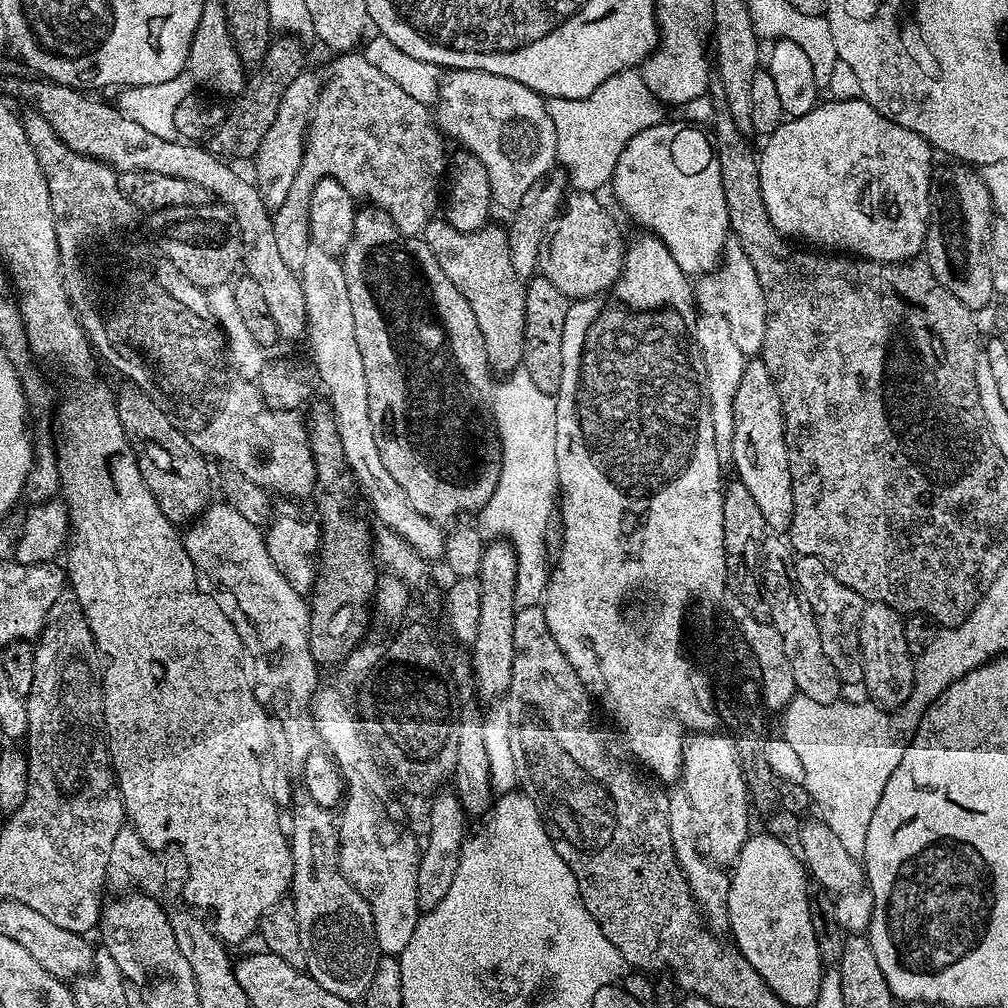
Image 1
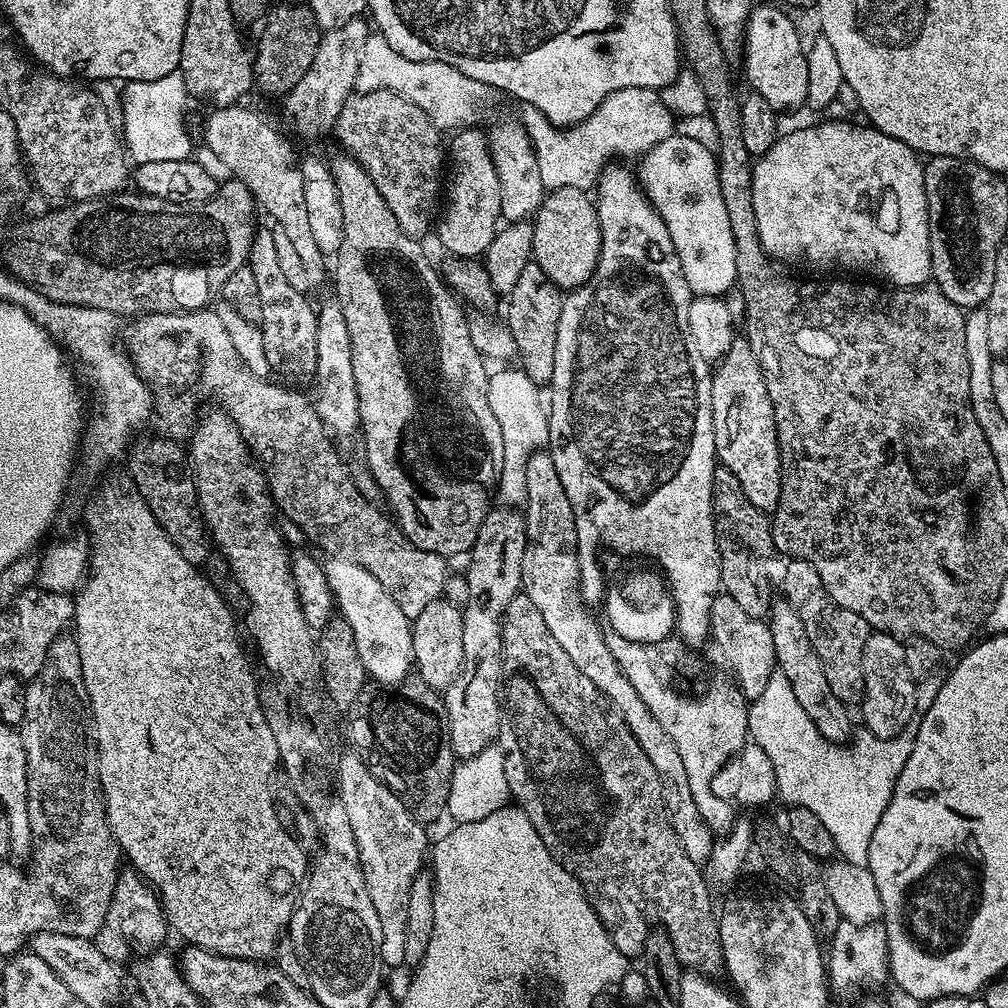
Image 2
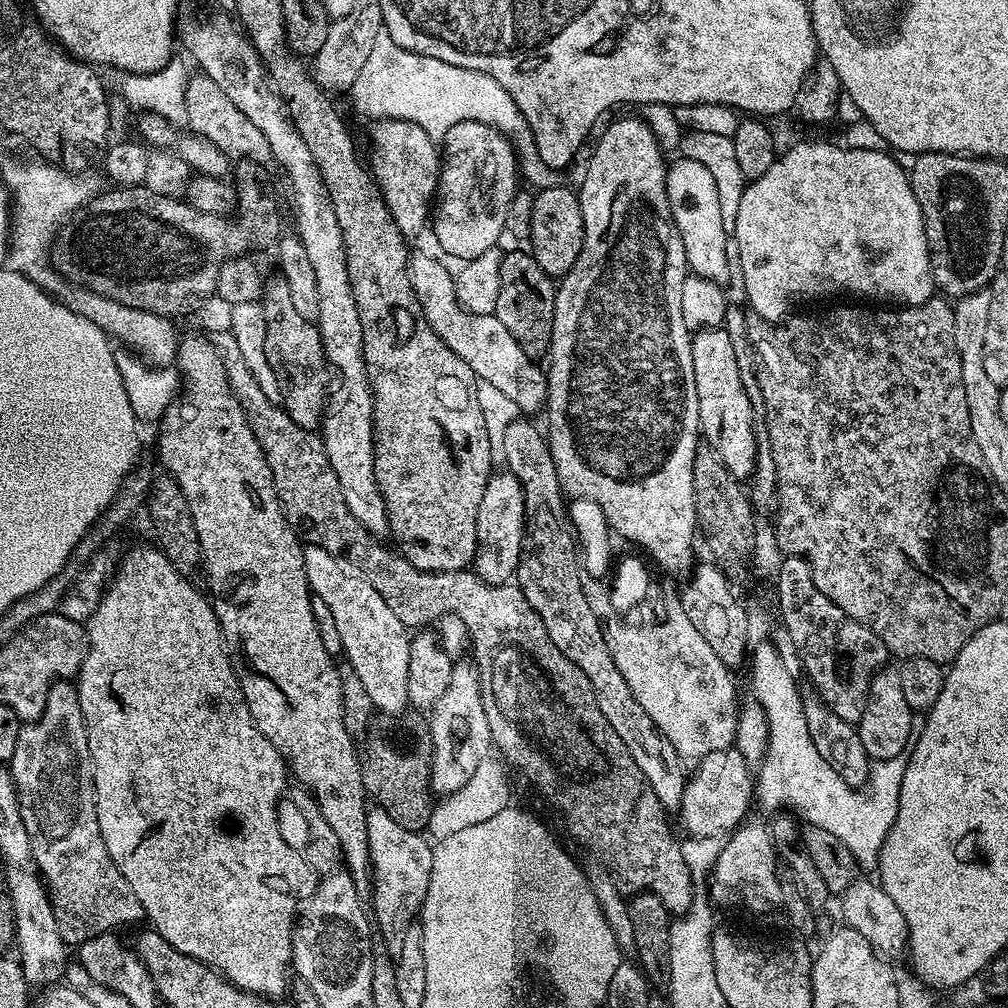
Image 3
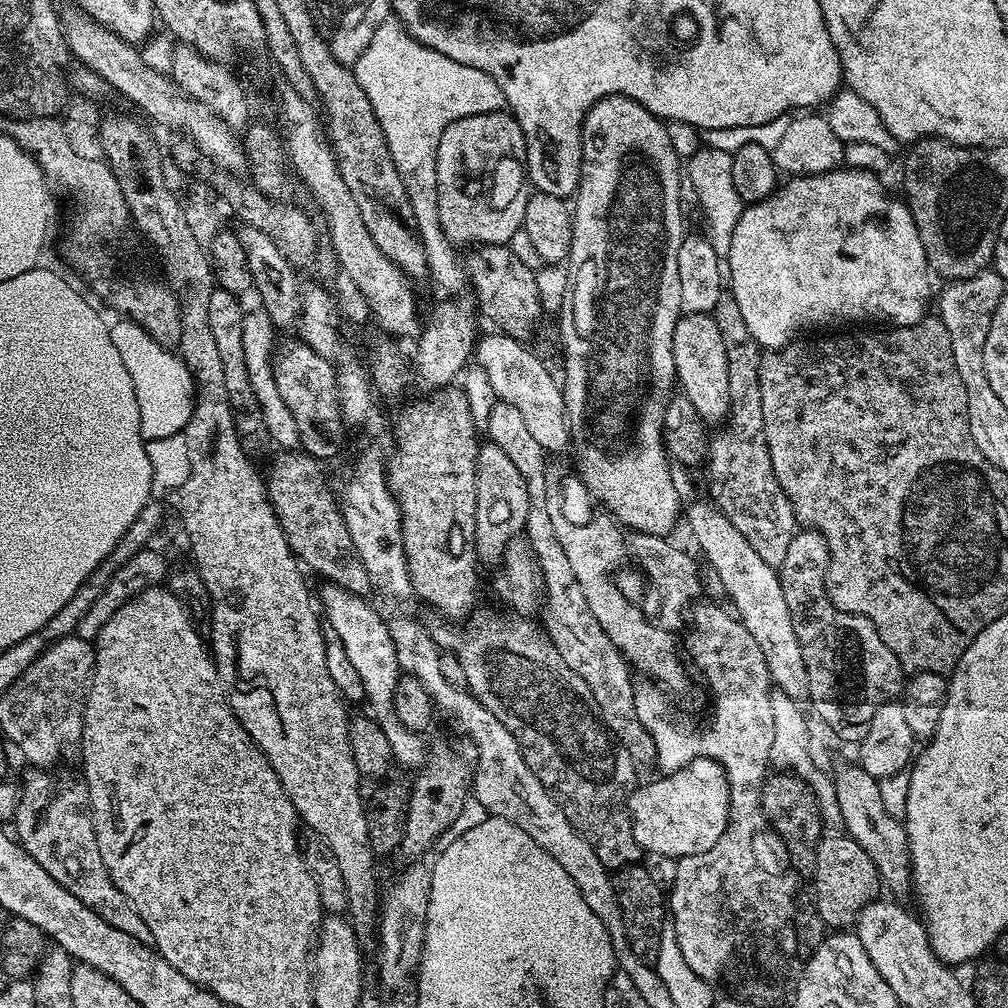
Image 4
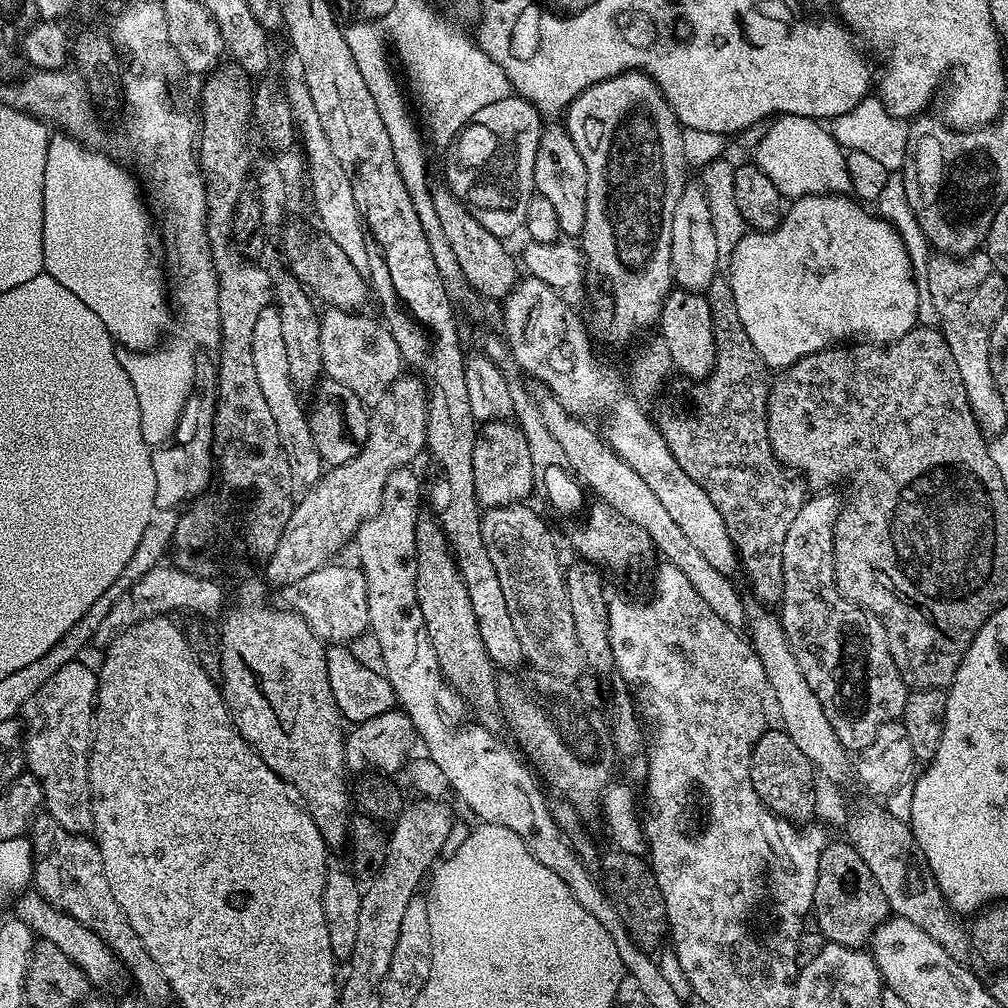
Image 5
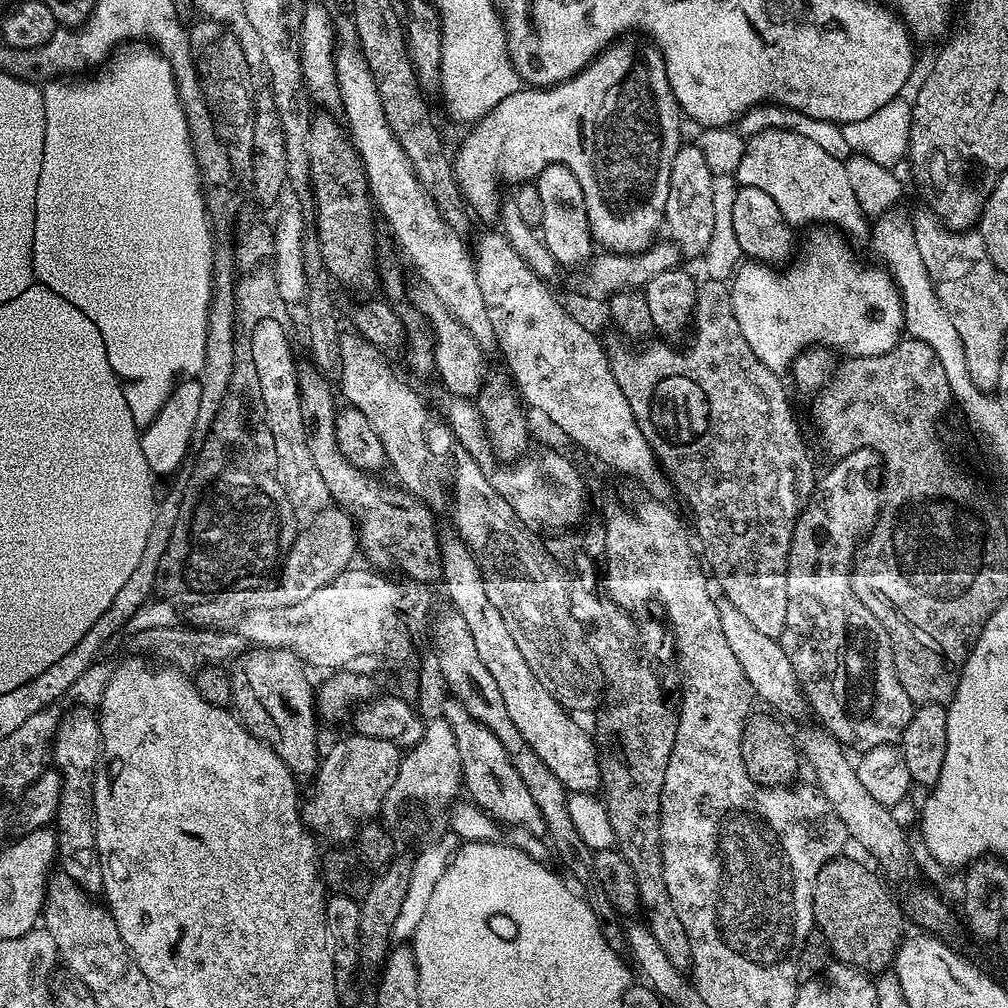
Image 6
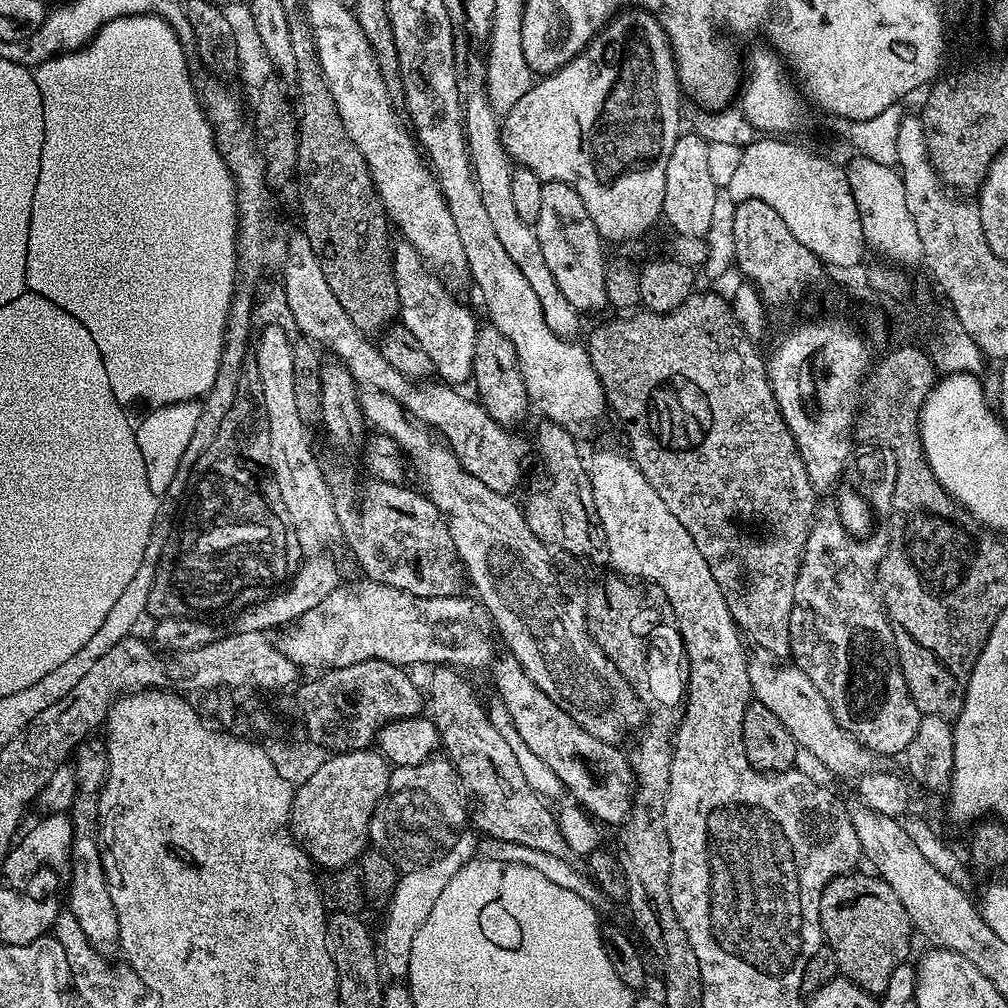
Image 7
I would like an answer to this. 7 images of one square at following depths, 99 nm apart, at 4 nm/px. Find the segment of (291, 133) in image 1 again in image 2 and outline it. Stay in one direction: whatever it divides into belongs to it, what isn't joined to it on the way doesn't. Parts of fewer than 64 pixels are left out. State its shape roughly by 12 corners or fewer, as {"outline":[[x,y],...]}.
{"outline":[[363,17],[321,35],[282,104],[304,140],[331,133],[365,67]]}

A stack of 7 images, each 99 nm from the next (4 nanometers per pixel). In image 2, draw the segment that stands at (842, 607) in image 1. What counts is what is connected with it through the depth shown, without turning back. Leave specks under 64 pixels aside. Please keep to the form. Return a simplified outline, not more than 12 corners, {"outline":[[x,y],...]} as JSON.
{"outline":[[805,560],[784,568],[787,603],[849,706],[864,695],[868,623],[830,598]]}

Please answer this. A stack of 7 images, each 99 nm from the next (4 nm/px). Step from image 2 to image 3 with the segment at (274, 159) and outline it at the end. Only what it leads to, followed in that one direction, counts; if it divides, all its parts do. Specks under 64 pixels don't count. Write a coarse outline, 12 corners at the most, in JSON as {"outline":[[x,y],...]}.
{"outline":[[204,73],[186,81],[187,127],[229,159],[269,163],[262,130]]}

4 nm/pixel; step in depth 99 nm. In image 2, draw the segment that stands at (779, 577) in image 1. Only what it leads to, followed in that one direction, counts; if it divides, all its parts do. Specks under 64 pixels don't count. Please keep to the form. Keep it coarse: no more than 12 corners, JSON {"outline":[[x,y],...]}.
{"outline":[[788,606],[770,627],[778,670],[798,706],[833,742],[853,735],[849,705]]}

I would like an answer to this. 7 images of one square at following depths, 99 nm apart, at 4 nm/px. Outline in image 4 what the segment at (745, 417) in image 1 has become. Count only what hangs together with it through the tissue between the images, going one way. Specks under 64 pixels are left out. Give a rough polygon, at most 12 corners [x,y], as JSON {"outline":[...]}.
{"outline":[[715,315],[674,326],[679,391],[705,425],[723,425],[732,399]]}

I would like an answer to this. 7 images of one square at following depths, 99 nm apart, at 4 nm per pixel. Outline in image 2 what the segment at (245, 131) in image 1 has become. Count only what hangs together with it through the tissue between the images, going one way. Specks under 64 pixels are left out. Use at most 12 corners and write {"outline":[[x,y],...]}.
{"outline":[[273,5],[254,48],[255,87],[283,98],[322,29],[308,6]]}

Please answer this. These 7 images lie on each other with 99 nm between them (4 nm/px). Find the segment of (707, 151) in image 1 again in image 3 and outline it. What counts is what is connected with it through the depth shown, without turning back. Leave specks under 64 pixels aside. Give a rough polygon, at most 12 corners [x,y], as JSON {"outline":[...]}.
{"outline":[[668,169],[672,220],[693,275],[723,283],[730,244],[714,179]]}

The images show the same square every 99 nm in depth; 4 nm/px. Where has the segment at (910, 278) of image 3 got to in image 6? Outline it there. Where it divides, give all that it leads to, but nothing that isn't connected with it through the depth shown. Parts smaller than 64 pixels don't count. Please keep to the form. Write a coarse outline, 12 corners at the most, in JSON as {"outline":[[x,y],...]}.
{"outline":[[816,226],[779,272],[744,262],[734,318],[781,374],[819,346],[886,354],[900,287]]}

